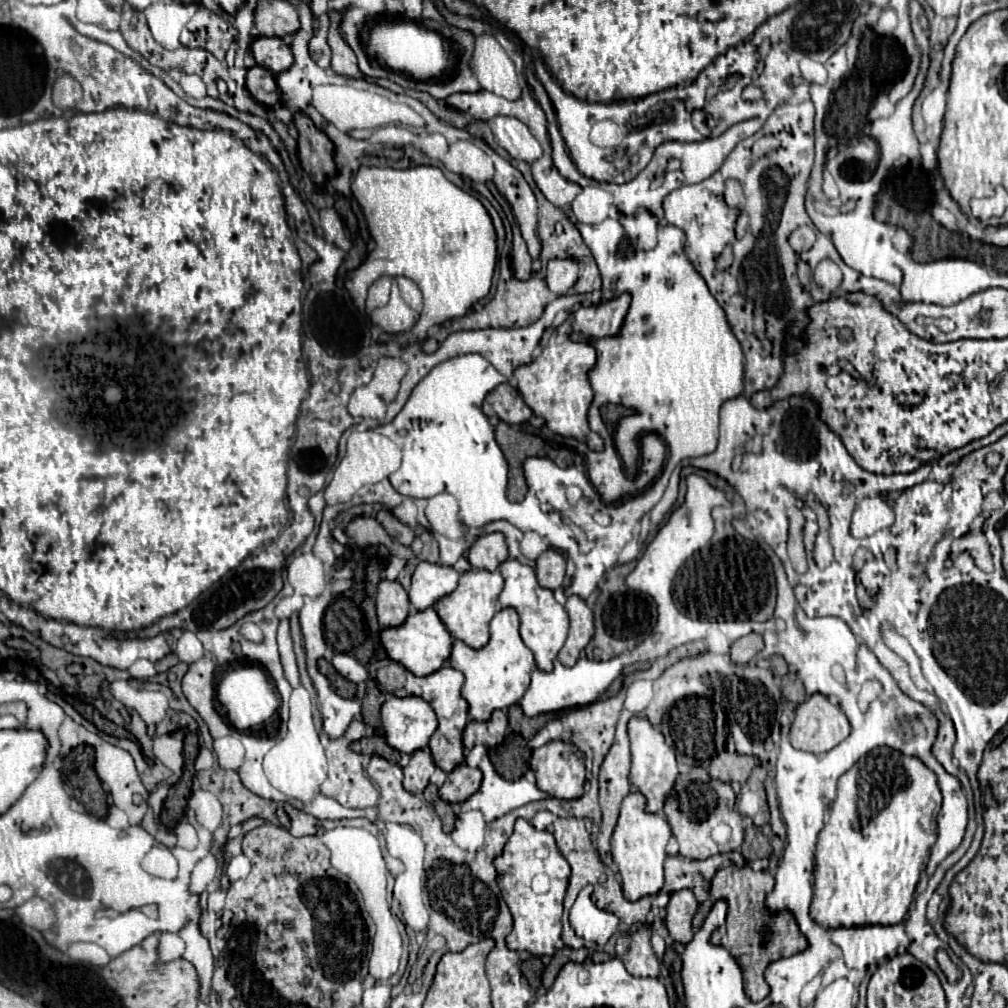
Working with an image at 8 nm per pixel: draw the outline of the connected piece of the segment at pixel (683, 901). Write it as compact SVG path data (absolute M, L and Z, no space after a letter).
M678 890L670 894L670 902L666 906L666 928L676 942L686 944L694 936L692 916L696 914L696 908L698 900L692 890Z

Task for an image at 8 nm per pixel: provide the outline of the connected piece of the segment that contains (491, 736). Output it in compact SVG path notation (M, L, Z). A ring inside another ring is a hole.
M496 710L494 712L494 718L490 718L488 722L474 722L470 720L464 728L464 734L462 734L462 740L464 740L464 746L466 748L472 748L476 744L484 744L484 746L496 746L500 744L502 736L504 734L498 734L498 730L506 730L508 722L506 722L506 714Z

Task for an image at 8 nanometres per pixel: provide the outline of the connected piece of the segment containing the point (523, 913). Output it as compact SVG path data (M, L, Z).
M518 818L504 850L494 858L494 866L502 898L514 918L514 928L506 936L506 946L516 952L526 950L534 956L552 956L562 932L562 900L570 878L570 866L560 854L554 836L546 830L538 832L530 822Z

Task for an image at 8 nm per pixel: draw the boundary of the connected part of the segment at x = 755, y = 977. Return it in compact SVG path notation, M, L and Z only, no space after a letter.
M726 866L720 868L712 882L710 882L710 894L722 896L728 902L728 916L726 916L726 938L722 946L736 958L736 962L742 966L744 972L744 986L746 996L752 1002L760 1002L770 994L770 986L764 980L764 970L770 962L776 962L786 956L794 956L796 952L806 950L808 942L800 934L800 928L796 924L796 918L790 910L782 910L772 914L764 898L774 888L774 876L768 870L754 872L750 866Z

